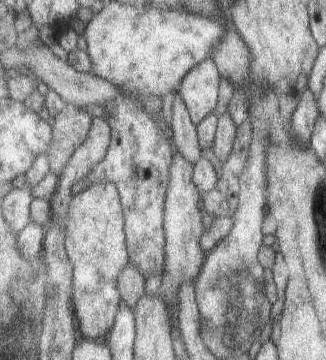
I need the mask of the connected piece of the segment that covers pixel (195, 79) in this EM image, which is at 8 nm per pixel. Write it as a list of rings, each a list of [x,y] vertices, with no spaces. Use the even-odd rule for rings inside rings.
[[[213,58],[196,66],[186,78],[181,92],[199,126],[218,109],[223,81],[222,70]]]

